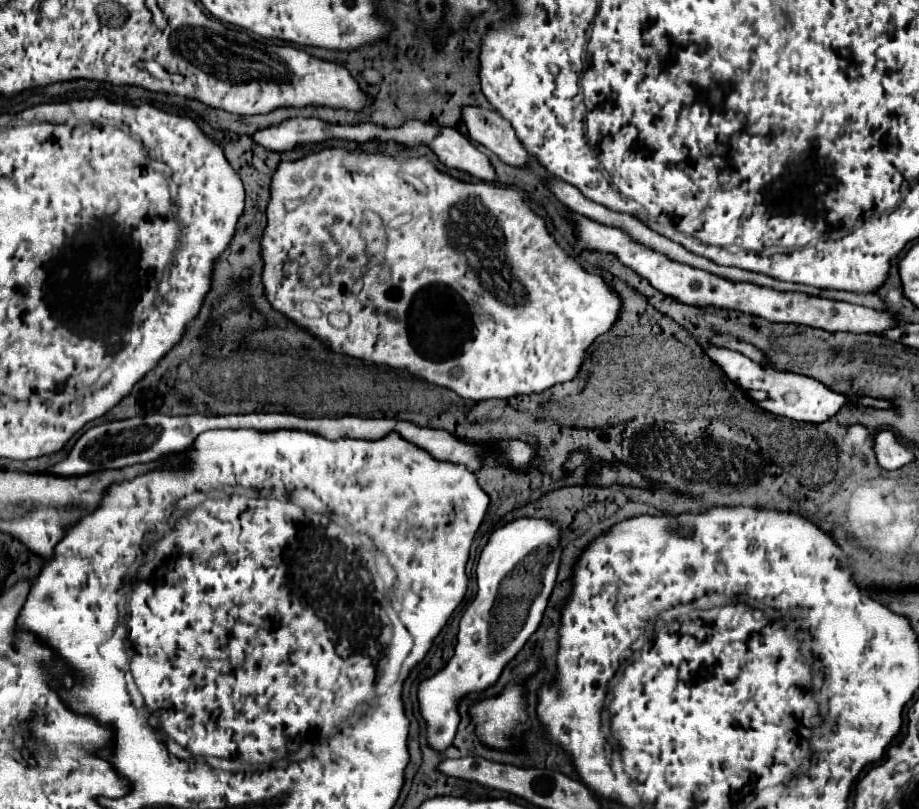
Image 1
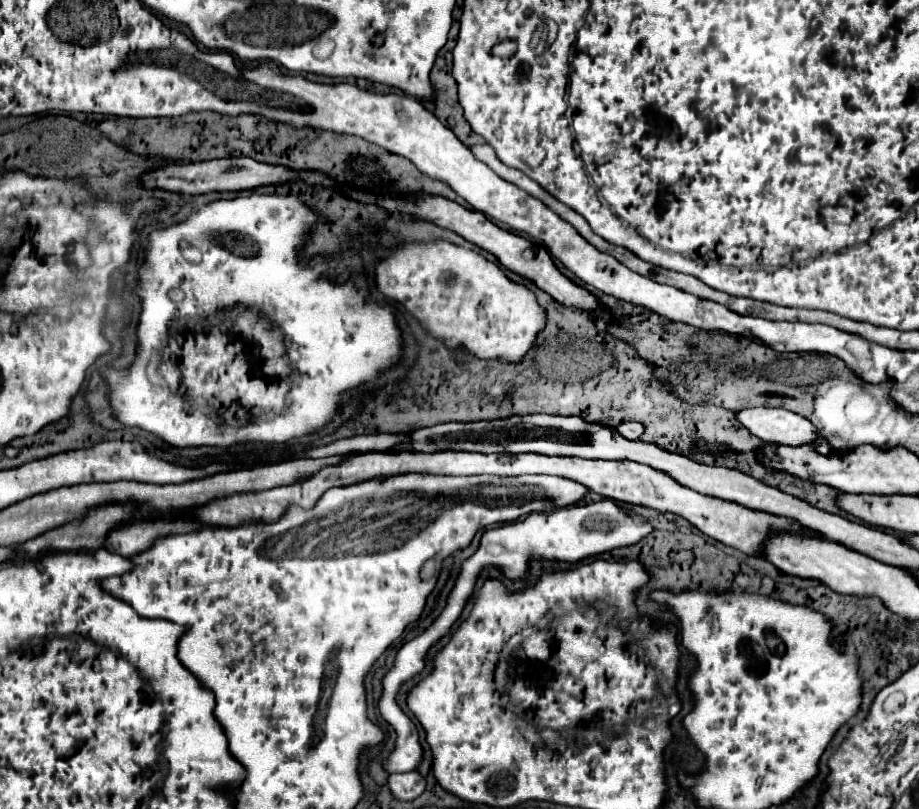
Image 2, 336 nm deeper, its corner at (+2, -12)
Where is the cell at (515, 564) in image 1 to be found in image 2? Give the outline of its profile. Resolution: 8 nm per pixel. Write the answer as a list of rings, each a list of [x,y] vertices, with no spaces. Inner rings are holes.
[[[600,500],[596,504],[586,504],[586,506],[570,506],[570,508],[562,508],[562,510],[554,510],[554,512],[542,512],[542,514],[530,514],[526,520],[522,522],[514,522],[514,524],[506,524],[506,526],[498,526],[498,528],[490,528],[484,530],[482,538],[480,538],[480,546],[478,550],[462,560],[462,568],[460,574],[456,578],[456,584],[452,588],[452,592],[446,598],[446,606],[442,610],[442,614],[416,638],[412,638],[410,642],[406,642],[394,660],[394,666],[386,672],[386,676],[382,678],[382,698],[378,702],[378,710],[380,716],[394,728],[396,732],[396,740],[394,740],[394,750],[388,756],[388,762],[384,762],[384,770],[388,774],[394,772],[410,772],[414,770],[420,760],[422,760],[422,746],[418,742],[418,730],[414,728],[414,724],[410,722],[410,718],[400,710],[400,706],[396,704],[396,692],[400,688],[402,682],[414,678],[416,674],[422,672],[424,668],[424,656],[428,652],[428,648],[440,640],[450,626],[460,618],[464,604],[468,600],[468,596],[474,590],[474,582],[480,574],[480,570],[488,564],[498,566],[500,572],[506,578],[526,578],[528,574],[528,558],[536,558],[536,560],[564,560],[564,562],[580,562],[586,556],[596,556],[602,552],[608,552],[612,548],[624,548],[624,546],[632,546],[636,542],[640,542],[644,536],[648,536],[654,530],[654,526],[642,518],[640,514],[632,512],[632,510],[624,510],[622,506],[614,504],[614,500]]]

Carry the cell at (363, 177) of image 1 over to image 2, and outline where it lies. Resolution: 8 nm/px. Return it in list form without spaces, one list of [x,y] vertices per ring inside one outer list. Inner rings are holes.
[[[450,242],[434,244],[408,244],[404,250],[396,250],[376,266],[378,292],[388,300],[398,300],[406,310],[416,316],[436,338],[456,348],[458,344],[472,350],[478,358],[504,358],[516,364],[532,348],[536,334],[544,328],[544,308],[538,306],[536,296],[522,284],[506,278],[506,274],[492,262],[484,260],[472,250],[464,250]]]

